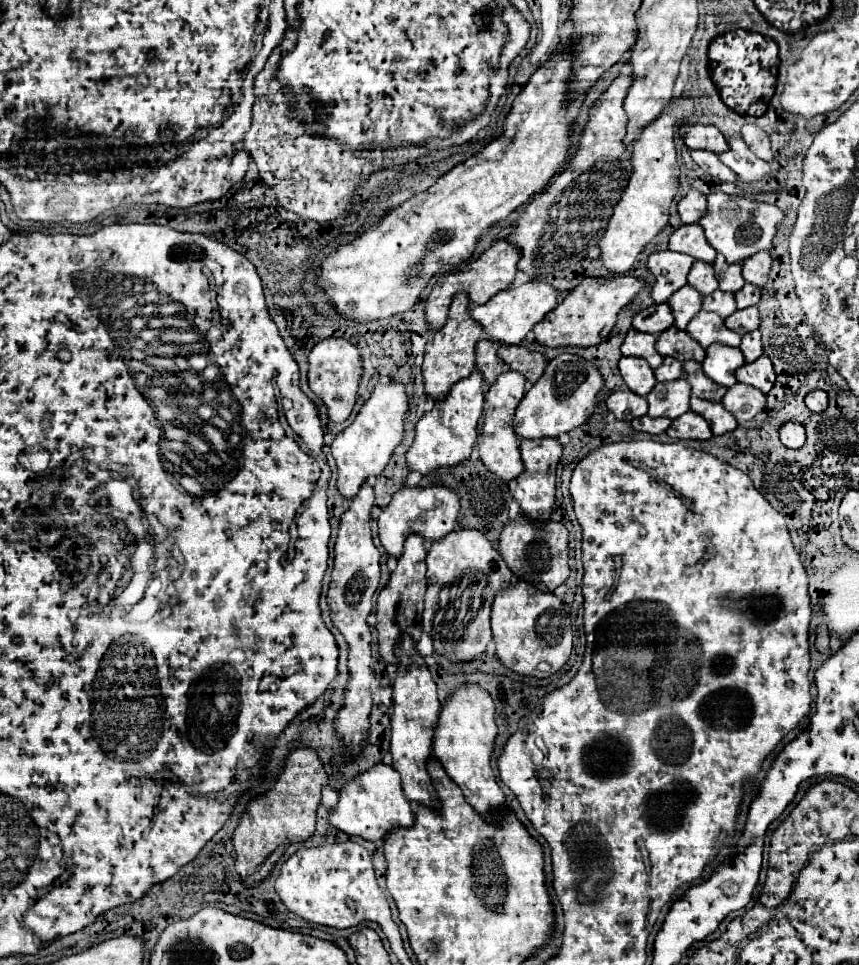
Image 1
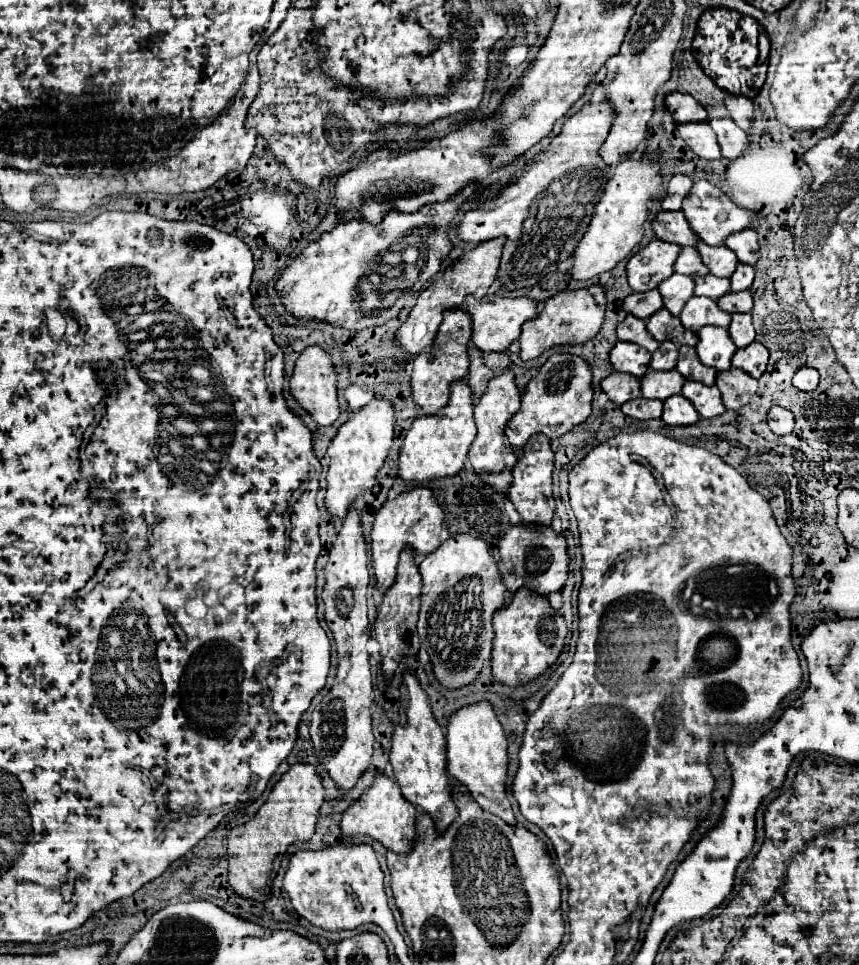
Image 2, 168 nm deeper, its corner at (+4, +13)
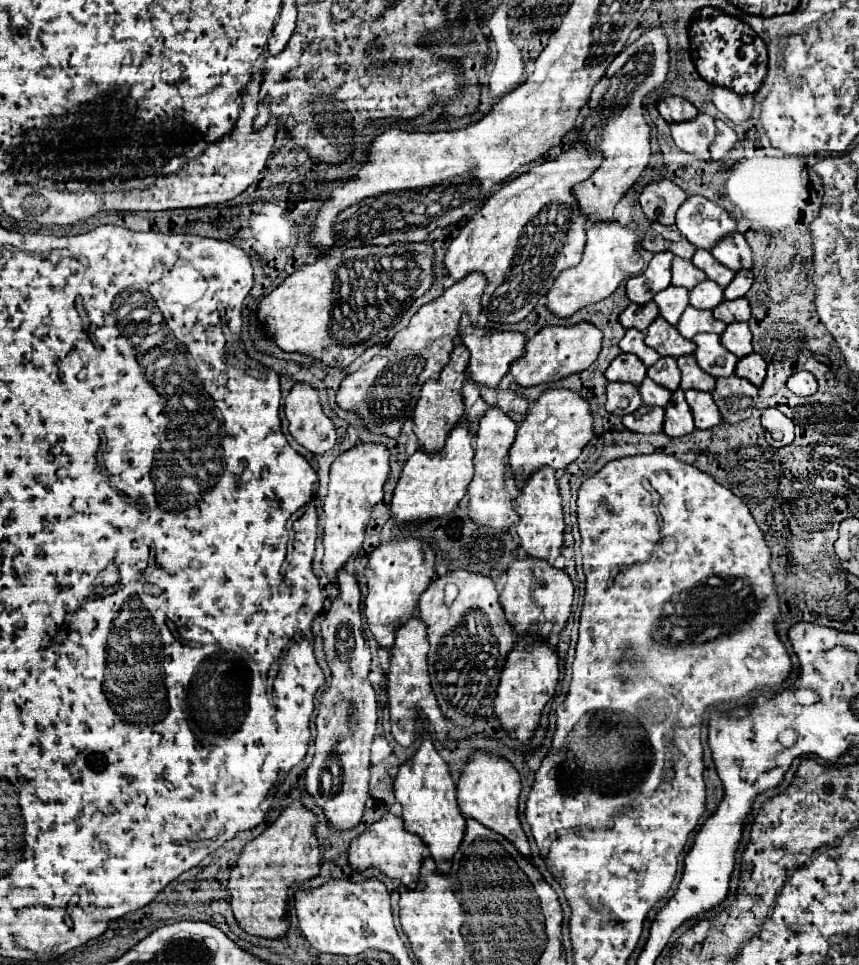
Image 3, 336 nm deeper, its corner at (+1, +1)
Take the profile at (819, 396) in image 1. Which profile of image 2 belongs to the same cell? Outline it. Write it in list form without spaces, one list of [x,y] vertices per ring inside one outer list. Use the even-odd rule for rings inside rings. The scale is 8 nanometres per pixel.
[[[801,366],[793,376],[793,384],[803,392],[813,392],[819,384],[819,372],[815,368]]]

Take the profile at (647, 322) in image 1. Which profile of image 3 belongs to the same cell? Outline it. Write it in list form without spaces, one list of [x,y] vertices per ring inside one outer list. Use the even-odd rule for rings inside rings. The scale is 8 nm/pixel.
[[[654,302],[630,304],[630,306],[620,314],[620,324],[622,324],[624,328],[646,330],[658,316],[660,316],[660,312],[658,312],[658,306],[656,306]]]

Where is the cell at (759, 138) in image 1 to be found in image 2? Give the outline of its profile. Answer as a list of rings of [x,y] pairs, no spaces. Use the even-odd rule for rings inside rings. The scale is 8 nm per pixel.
[[[727,94],[725,96],[725,106],[727,106],[731,118],[735,120],[735,124],[739,128],[743,128],[745,132],[749,132],[749,128],[751,128],[751,116],[753,116],[753,100],[747,98],[747,96]]]

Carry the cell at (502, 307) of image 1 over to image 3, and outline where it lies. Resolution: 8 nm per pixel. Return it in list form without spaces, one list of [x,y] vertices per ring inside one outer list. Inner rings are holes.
[[[462,316],[460,322],[460,338],[462,344],[470,350],[470,376],[478,384],[486,386],[498,386],[504,374],[510,370],[510,364],[518,360],[524,354],[524,344],[526,344],[526,334],[522,332],[508,332],[508,330],[488,330],[488,328],[478,328],[472,326],[468,316]]]

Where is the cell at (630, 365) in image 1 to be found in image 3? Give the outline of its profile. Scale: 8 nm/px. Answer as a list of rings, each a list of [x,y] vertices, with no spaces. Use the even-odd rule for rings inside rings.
[[[618,354],[618,358],[606,368],[606,376],[610,382],[640,384],[646,378],[646,366],[634,354]]]

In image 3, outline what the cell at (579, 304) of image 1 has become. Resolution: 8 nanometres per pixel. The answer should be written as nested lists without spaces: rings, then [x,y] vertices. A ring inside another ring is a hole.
[[[578,322],[574,326],[544,326],[524,346],[524,356],[518,358],[510,372],[520,386],[536,386],[542,382],[556,382],[574,372],[586,370],[602,348],[602,332],[590,322]]]

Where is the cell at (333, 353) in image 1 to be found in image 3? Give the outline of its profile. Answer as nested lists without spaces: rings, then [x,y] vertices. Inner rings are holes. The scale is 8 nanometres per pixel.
[[[306,382],[294,384],[284,402],[290,434],[312,454],[324,454],[336,444],[334,422],[324,414],[318,388]]]

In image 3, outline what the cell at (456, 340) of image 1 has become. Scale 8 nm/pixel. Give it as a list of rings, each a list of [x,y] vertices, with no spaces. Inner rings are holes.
[[[456,344],[450,362],[442,368],[440,378],[426,380],[420,390],[420,398],[414,408],[414,434],[420,440],[420,448],[426,452],[438,452],[454,424],[464,416],[464,398],[462,398],[462,384],[466,380],[466,368],[468,368],[468,352],[464,344]]]

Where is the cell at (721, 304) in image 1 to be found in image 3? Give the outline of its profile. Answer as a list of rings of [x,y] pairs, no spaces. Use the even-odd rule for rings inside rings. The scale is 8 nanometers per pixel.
[[[704,280],[694,290],[690,290],[690,304],[694,308],[714,310],[718,306],[718,302],[722,302],[722,300],[724,300],[724,290],[718,284],[714,284],[712,280]]]

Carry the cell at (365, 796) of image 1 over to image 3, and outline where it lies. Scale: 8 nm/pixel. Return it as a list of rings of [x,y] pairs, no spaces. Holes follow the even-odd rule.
[[[386,812],[378,822],[372,822],[348,848],[348,862],[352,868],[366,870],[374,866],[382,870],[386,876],[400,880],[408,888],[416,886],[424,856],[426,856],[426,846],[422,838],[408,832],[404,828],[404,820],[392,812]]]

